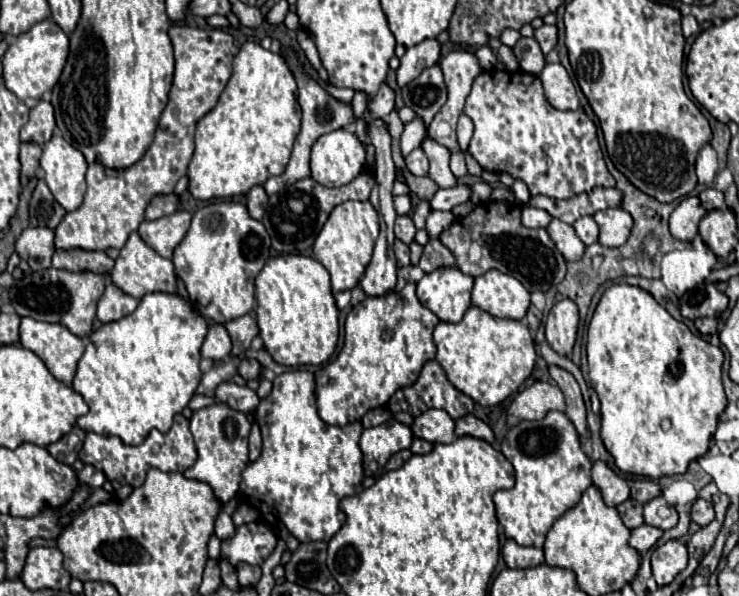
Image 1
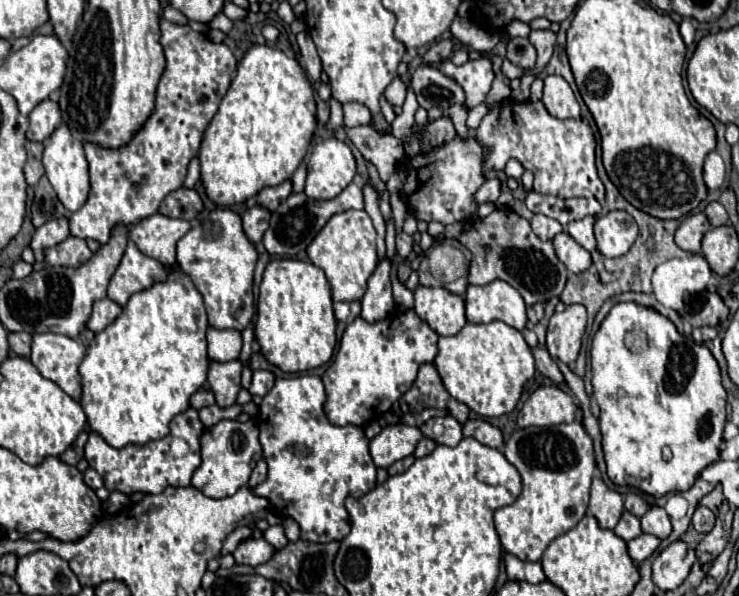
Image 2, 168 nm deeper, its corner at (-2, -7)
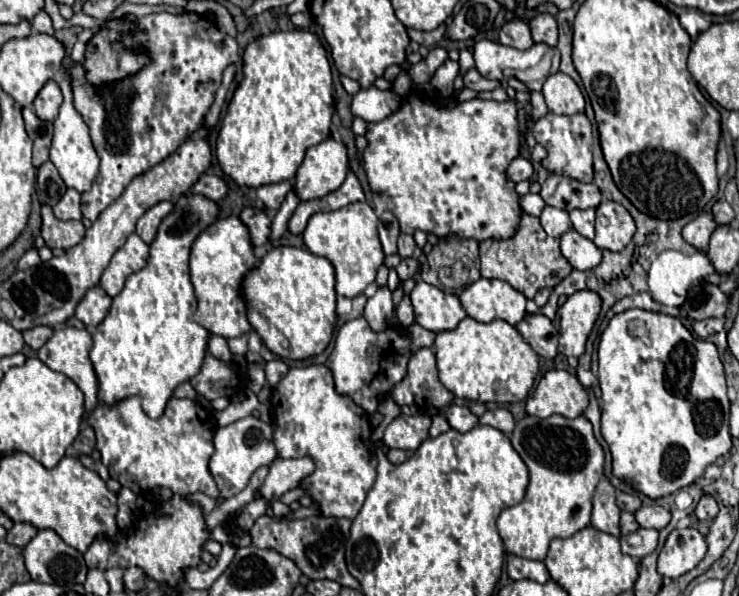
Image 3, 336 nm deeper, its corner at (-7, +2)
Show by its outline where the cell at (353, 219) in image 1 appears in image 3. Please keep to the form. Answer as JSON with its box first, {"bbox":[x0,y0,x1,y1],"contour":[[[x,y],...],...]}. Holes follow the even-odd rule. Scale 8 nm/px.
{"bbox":[302,203,384,297],"contour":[[[350,203],[336,211],[316,213],[302,233],[310,253],[326,257],[336,269],[336,293],[356,297],[374,283],[376,271],[384,261],[384,251],[378,237],[378,217],[368,203]]]}

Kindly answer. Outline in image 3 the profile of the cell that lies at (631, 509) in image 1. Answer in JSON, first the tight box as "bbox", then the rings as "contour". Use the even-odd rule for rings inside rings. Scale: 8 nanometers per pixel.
{"bbox":[620,513,638,537],"contour":[[[622,513],[620,517],[620,535],[624,537],[624,533],[634,533],[638,529],[638,521],[634,517],[634,513]]]}

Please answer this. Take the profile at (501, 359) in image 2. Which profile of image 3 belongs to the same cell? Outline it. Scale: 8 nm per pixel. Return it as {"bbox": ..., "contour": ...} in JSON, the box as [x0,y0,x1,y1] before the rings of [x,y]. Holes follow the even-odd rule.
{"bbox":[434,317,538,403],"contour":[[[466,317],[456,329],[438,333],[434,349],[442,385],[460,399],[478,403],[518,403],[526,399],[538,373],[536,351],[520,337],[518,329],[504,319],[480,323]]]}

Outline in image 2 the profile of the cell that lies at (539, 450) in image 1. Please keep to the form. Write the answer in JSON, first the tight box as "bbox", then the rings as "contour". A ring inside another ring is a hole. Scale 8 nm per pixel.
{"bbox":[495,422,595,562],"contour":[[[579,422],[529,426],[511,434],[503,454],[519,470],[523,492],[513,504],[495,510],[495,530],[505,552],[523,562],[537,562],[549,542],[575,528],[587,512],[595,472],[593,440]]]}

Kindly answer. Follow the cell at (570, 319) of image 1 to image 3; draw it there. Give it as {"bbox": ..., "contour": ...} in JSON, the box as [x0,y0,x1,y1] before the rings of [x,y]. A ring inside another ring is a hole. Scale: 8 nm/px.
{"bbox":[558,291,600,357],"contour":[[[576,291],[558,309],[560,321],[560,347],[566,357],[580,357],[584,353],[586,339],[600,313],[600,297],[594,291]]]}

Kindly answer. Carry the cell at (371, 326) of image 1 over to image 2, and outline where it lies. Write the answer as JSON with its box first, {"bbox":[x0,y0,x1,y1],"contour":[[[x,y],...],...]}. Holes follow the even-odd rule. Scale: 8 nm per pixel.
{"bbox":[323,310,437,426],"contour":[[[413,310],[369,324],[361,316],[351,322],[339,342],[339,352],[323,372],[327,392],[325,414],[331,424],[363,426],[387,412],[393,402],[411,388],[423,362],[433,362],[437,354],[437,332],[431,330]]]}

